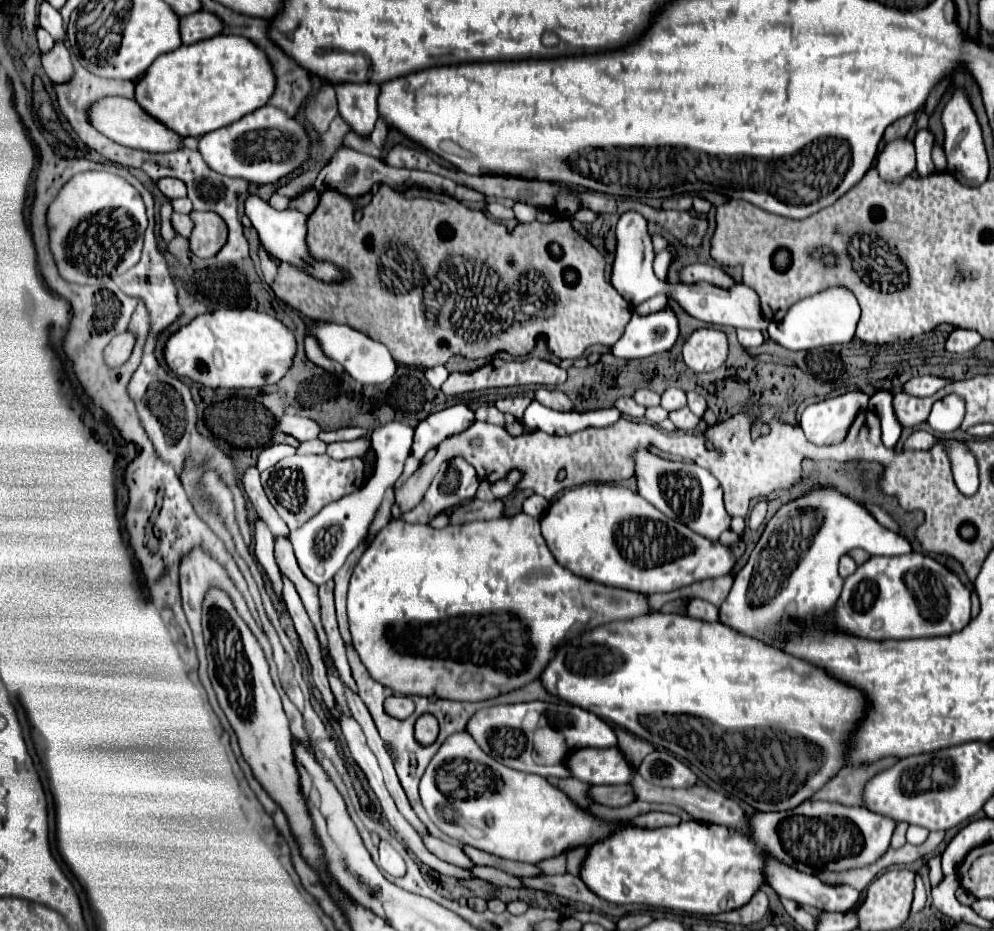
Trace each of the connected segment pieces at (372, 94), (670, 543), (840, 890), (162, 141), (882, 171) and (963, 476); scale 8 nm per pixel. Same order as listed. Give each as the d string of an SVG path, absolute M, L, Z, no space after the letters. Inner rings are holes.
M334 83L338 97L338 109L342 119L352 127L354 133L366 137L372 133L378 119L376 99L380 85L376 83Z
M588 483L564 491L542 515L540 525L554 559L574 575L646 595L724 577L736 565L728 545L694 533L666 517L636 491L618 485Z
M768 861L766 877L770 887L786 899L810 905L820 911L846 913L858 905L860 893L850 885L826 885L816 875L798 873L778 861Z
M104 97L102 101L98 101L90 107L90 121L100 133L104 133L112 141L116 141L120 145L126 145L126 147L134 147L134 149L142 149L142 151L150 151L150 153L182 149L182 137L178 137L178 133L174 133L172 129L166 129L158 119L150 117L132 99Z
M896 139L888 143L876 159L878 175L888 183L900 183L916 169L914 145L908 139Z
M956 439L945 441L956 487L964 495L974 495L978 491L978 465L974 461L974 455L970 453L970 449L966 449L964 441L956 441Z

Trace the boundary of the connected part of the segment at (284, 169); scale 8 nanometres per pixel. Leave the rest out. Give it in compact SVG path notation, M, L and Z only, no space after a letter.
M264 105L228 127L206 133L198 143L204 161L216 173L228 177L242 177L258 185L278 183L282 177L300 169L310 159L310 147L312 145L306 127L272 105Z

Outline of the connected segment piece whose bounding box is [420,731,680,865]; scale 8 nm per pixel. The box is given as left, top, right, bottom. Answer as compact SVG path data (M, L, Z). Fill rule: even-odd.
M466 731L450 735L432 757L420 781L420 797L430 819L448 837L496 857L532 865L576 847L590 849L590 845L604 841L624 825L658 829L680 823L678 815L656 811L628 821L604 821L580 809L566 793L550 785L544 777L522 773L494 761ZM450 811L456 813L454 821L450 821Z

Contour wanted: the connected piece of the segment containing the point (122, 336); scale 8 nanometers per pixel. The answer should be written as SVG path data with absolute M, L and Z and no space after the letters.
M122 331L118 333L110 343L108 347L104 349L104 359L106 359L106 365L110 367L118 367L122 363L128 361L132 349L134 349L134 343L136 343L136 335L132 331Z

